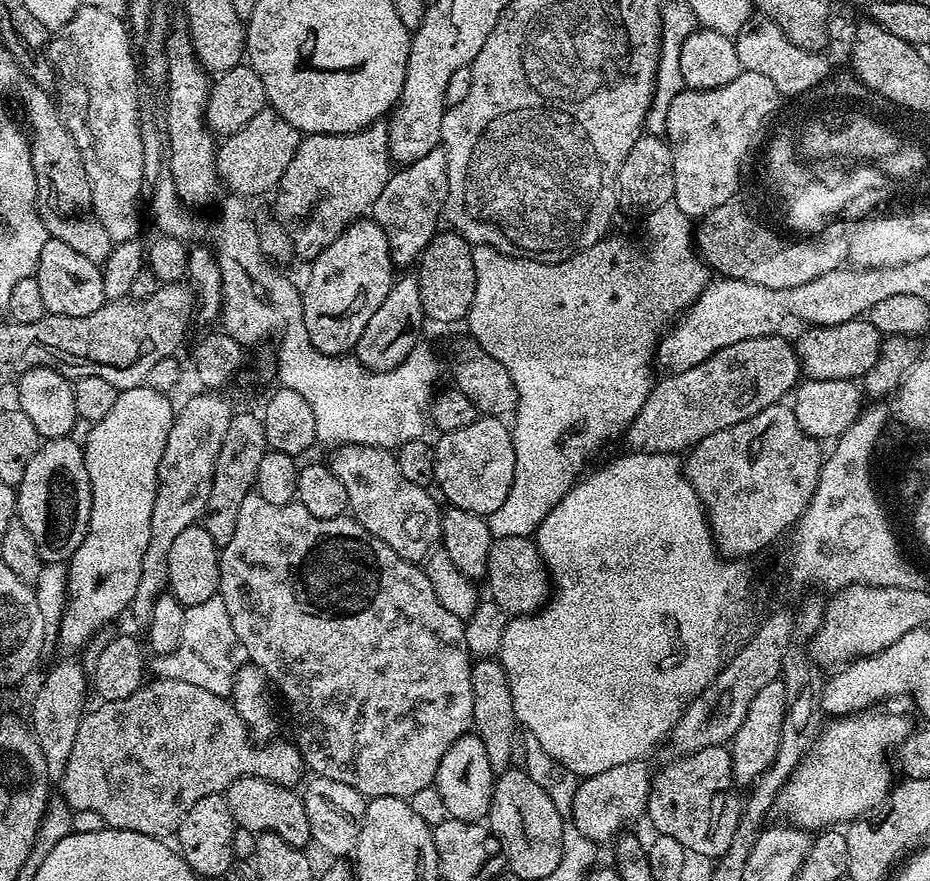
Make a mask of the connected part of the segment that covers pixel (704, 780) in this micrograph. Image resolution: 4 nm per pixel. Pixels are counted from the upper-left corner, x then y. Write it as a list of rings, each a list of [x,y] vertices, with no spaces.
[[[721,746],[672,759],[676,760],[653,775],[646,820],[657,828],[659,835],[680,842],[693,857],[719,858],[734,842],[742,807],[742,796],[736,793],[738,785],[732,777],[732,753]]]

